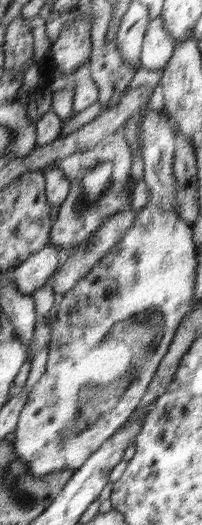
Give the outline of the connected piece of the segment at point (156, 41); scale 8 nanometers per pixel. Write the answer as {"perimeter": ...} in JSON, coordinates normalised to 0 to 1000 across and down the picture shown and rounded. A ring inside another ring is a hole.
{"perimeter":[[[797,32],[743,38],[698,90],[698,128],[718,133],[807,135],[837,109],[866,99],[866,82],[817,57]]]}

